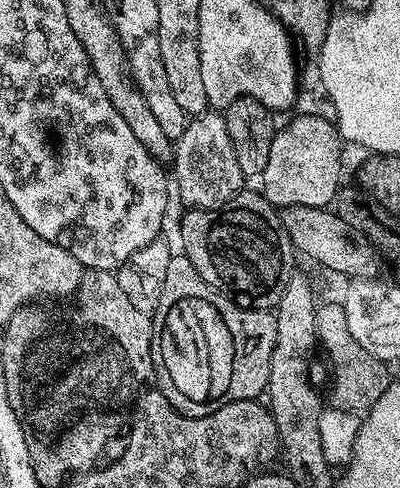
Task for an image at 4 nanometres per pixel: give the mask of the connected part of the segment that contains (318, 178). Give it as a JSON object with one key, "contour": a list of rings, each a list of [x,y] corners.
{"contour":[[[304,113],[276,132],[270,146],[269,161],[260,177],[261,193],[271,207],[283,210],[290,206],[329,207],[339,192],[342,181],[342,156],[339,131],[325,116]]]}

